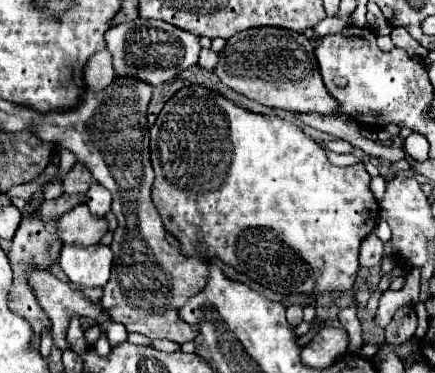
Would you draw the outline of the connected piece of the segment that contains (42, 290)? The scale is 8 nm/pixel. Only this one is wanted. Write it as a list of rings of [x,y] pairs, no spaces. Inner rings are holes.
[[[28,266],[26,272],[28,272],[28,284],[30,284],[30,288],[32,288],[32,292],[34,292],[38,304],[42,306],[42,310],[46,312],[46,316],[48,316],[50,322],[52,322],[52,336],[54,336],[54,342],[56,342],[56,346],[58,346],[60,350],[70,348],[70,344],[64,340],[64,332],[66,332],[66,326],[68,326],[68,320],[70,320],[72,312],[78,312],[78,316],[82,316],[82,318],[86,318],[86,316],[88,316],[88,318],[94,318],[96,322],[104,322],[104,320],[110,318],[110,316],[104,312],[104,308],[100,308],[100,302],[94,304],[94,302],[86,300],[80,290],[72,288],[72,286],[66,284],[66,282],[60,282],[60,280],[54,278],[50,272],[42,272],[42,270],[30,268],[30,266]]]

